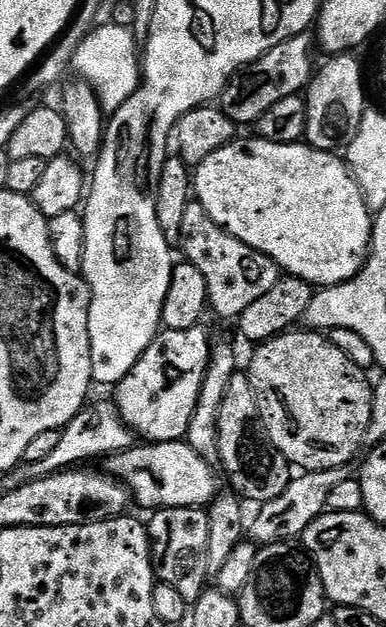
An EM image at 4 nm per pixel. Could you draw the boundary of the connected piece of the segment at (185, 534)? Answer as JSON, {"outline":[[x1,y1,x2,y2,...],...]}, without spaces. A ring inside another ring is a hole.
{"outline":[[171,508,156,511,150,518,153,519,148,519,147,529,156,577,171,584,187,604,197,602,207,589,205,577,211,574,207,556,208,513,201,508]]}

